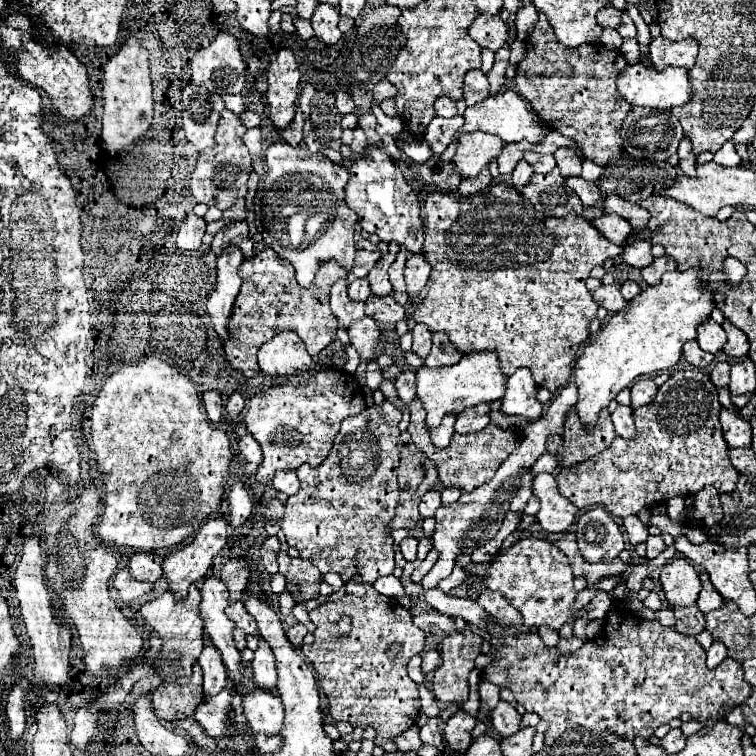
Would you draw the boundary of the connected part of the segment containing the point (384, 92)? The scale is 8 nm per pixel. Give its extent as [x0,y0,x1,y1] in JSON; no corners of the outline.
[373,80,395,102]

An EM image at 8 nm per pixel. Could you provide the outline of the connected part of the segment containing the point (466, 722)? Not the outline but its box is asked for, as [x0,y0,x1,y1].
[443,708,477,754]

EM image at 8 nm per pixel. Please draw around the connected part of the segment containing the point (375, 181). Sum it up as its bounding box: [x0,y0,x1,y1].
[345,146,423,254]

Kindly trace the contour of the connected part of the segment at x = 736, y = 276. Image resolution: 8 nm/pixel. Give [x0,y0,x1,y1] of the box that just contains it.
[723,258,745,284]

